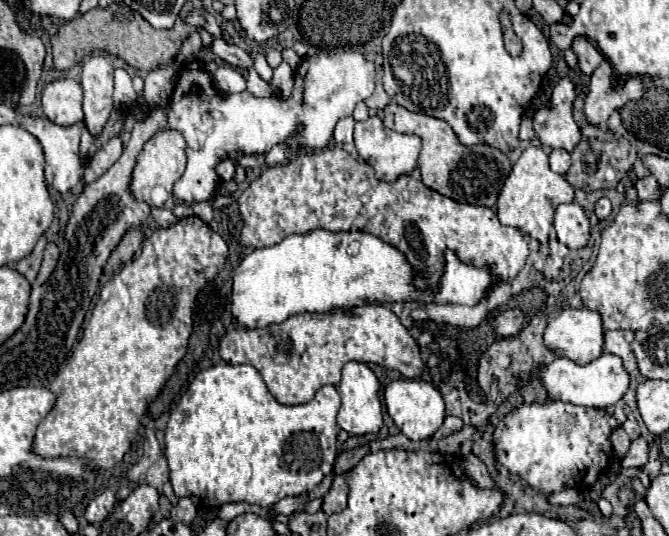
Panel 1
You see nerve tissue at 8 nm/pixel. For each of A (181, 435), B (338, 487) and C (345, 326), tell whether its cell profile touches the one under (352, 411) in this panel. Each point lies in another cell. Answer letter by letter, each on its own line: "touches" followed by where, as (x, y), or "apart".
A: touches (339, 408)
B: apart
C: touches (347, 362)

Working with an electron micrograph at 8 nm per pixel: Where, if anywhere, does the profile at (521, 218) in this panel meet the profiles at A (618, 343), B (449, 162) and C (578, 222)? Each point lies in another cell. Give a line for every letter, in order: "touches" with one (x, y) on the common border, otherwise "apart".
A: apart
B: touches (503, 186)
C: touches (554, 212)

